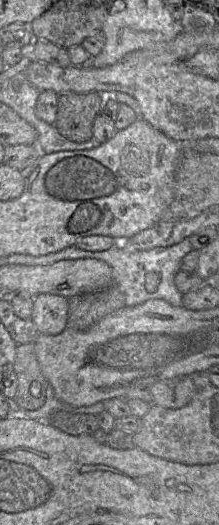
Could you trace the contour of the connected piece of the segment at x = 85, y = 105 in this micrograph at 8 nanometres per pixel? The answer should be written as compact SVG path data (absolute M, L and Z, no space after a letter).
M98 92L59 94L55 127L62 136L73 142L90 140L94 120L101 113L104 100Z

